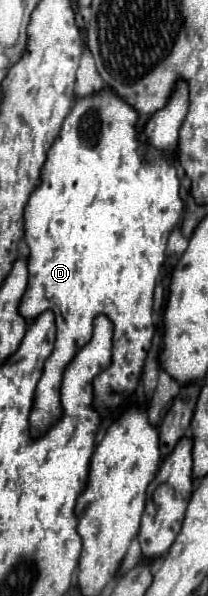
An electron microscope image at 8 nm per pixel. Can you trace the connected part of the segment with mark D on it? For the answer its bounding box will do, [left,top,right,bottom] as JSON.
[19,80,189,434]

